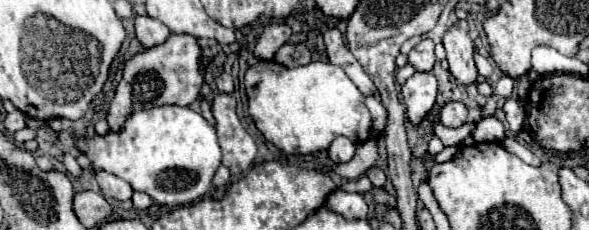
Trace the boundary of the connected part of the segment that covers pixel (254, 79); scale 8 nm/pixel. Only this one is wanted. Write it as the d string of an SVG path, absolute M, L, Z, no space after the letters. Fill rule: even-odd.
M259 61L245 73L245 91L249 99L249 115L257 129L277 149L287 155L309 155L329 149L331 141L339 135L349 137L355 143L363 143L371 137L371 115L363 103L363 93L353 85L345 71L329 61L311 61L303 67L285 67L277 61Z

